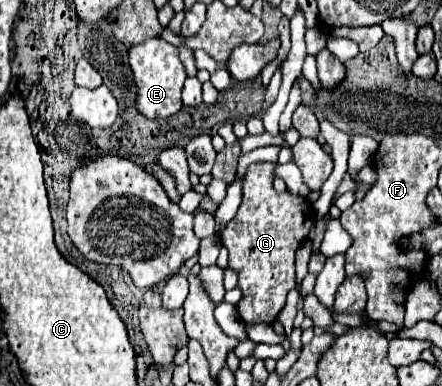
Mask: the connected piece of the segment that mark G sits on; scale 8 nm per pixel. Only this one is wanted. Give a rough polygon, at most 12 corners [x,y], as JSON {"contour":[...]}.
{"contour":[[246,168],[218,234],[240,276],[246,324],[270,324],[296,288],[294,252],[314,224],[306,198]]}

